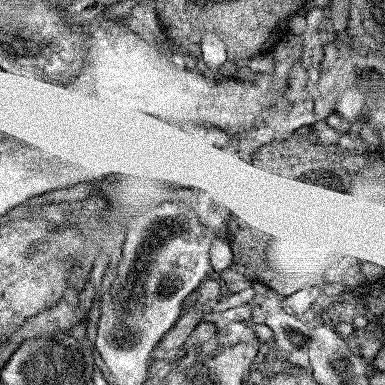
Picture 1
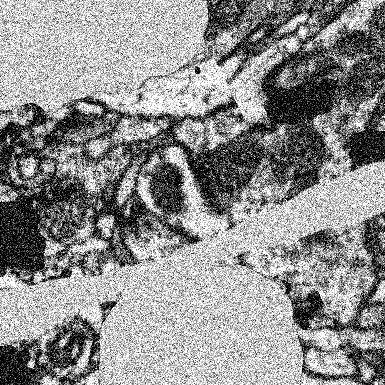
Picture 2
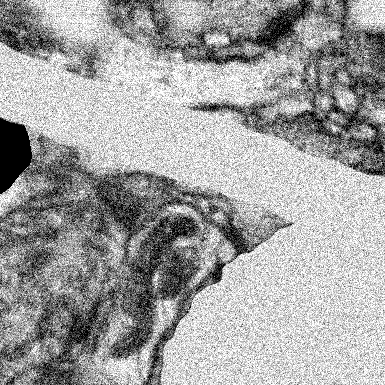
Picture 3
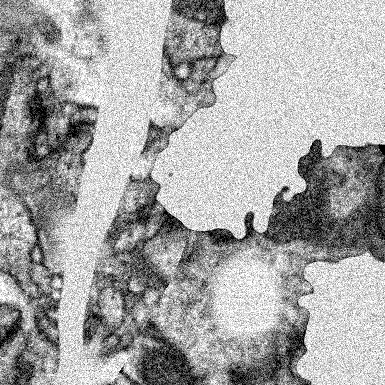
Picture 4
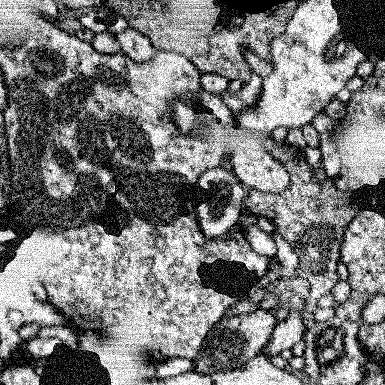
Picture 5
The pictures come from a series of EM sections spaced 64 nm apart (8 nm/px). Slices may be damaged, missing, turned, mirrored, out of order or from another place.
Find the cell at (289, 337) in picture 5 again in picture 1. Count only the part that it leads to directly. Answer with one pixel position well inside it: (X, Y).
(299, 303)

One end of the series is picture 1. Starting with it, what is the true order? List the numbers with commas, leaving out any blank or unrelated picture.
1, 3, 2, 4, 5

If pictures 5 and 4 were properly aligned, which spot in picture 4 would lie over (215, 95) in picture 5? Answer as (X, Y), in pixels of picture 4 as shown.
(200, 82)

